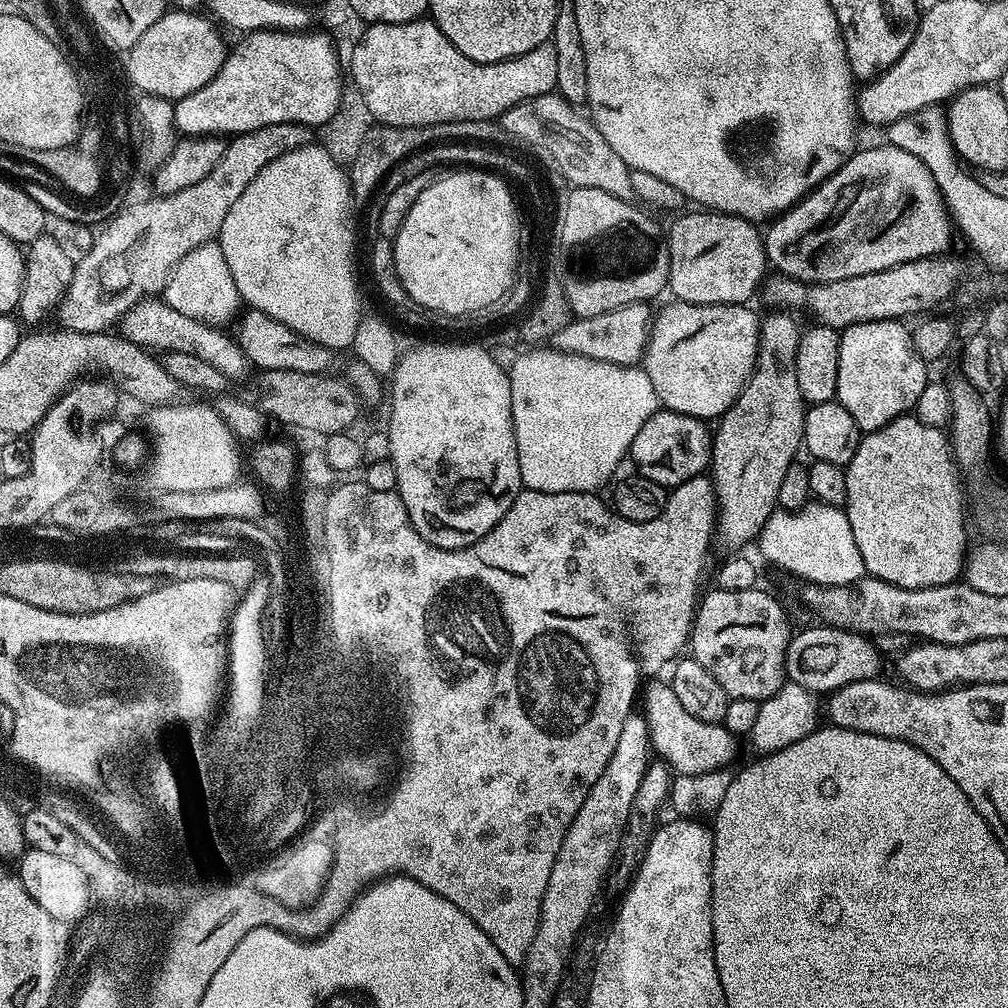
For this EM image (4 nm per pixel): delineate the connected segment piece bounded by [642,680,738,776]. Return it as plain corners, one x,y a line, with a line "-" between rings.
652,680
647,684
648,681
642,688
642,715
648,723
648,737
653,753
676,776
697,776
727,769
727,764
736,756
738,736
723,723
711,724
694,718
694,714
689,714
682,707
682,702
678,702
678,694
674,694
671,683

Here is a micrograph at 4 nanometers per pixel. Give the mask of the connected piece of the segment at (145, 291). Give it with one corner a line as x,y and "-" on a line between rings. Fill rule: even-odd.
272,123
270,126
259,127
258,130
237,133
227,141
224,157
214,170
194,186
187,186
177,193
168,195
156,194
151,200
128,204
124,209
121,207
104,224
109,223
97,234
96,241
88,248
88,253
81,260
79,257
75,261
70,286
64,291
64,297
58,303
59,327
70,332
107,332
140,300
163,293
165,286
168,285
168,279
172,277
172,272
176,268
176,263
186,254
190,254
190,250
194,250
199,244
207,244
219,237
222,222
226,222
230,206
238,202
238,198
254,177
274,158
289,152
290,149
300,147
302,143
300,132
302,128
299,124

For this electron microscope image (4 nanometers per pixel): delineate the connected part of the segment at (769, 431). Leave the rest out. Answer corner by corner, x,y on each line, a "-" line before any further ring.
764,316
760,326
760,354
756,358
756,369
753,370
751,378
746,382
746,386
742,390
742,394
738,394
738,398
734,403
724,411
724,415
719,417
718,423
714,428
712,438
712,459
710,461
710,479
713,488
716,489
716,514
714,523
714,536
717,541
719,539
726,547
732,548
728,550
740,550
743,544
748,544
759,537
761,530
766,526
766,522
772,513
778,508
778,490
782,490
782,478
786,478
786,470
797,459
796,451
801,451
804,443
804,414
806,405
802,398
802,390
798,390
798,378
794,374
794,358
796,357
796,341
798,339
798,327
788,316

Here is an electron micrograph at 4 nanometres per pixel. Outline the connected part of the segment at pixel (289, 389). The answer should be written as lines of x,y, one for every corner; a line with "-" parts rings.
264,370
259,373
256,388
260,391
258,405
267,417
273,416
288,428
301,428
304,432
317,432
327,438
349,431
348,427
362,411
355,389
348,383
335,380
332,374
295,372
294,370

